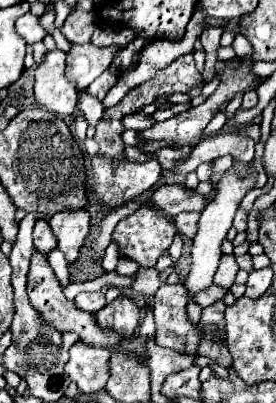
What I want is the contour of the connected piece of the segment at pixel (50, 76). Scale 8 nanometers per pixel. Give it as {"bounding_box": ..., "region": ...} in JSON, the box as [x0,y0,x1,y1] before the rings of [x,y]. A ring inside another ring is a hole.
{"bounding_box":[34,50,78,116],"region":[[[52,50],[44,54],[42,64],[34,70],[34,98],[38,104],[60,116],[70,116],[78,102],[78,90],[64,78],[66,52]]]}

